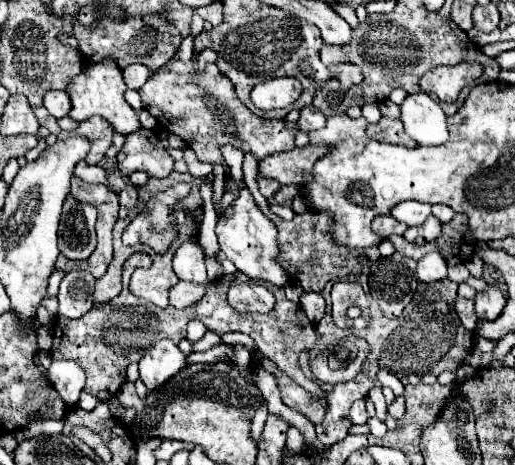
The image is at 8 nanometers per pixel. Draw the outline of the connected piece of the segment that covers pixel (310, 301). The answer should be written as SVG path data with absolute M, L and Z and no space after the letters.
M305 292L305 294L299 298L299 304L301 304L303 312L307 314L307 318L309 318L313 324L317 324L317 322L323 318L323 314L325 314L325 300L323 300L323 296L317 294L317 292Z

